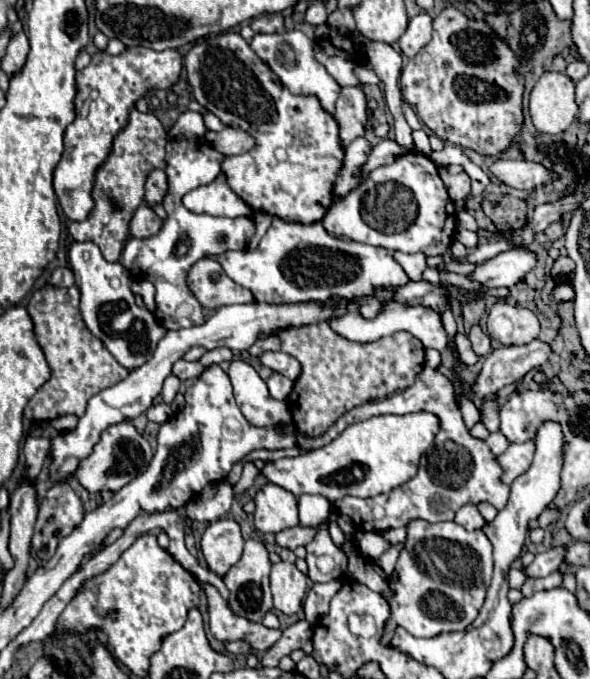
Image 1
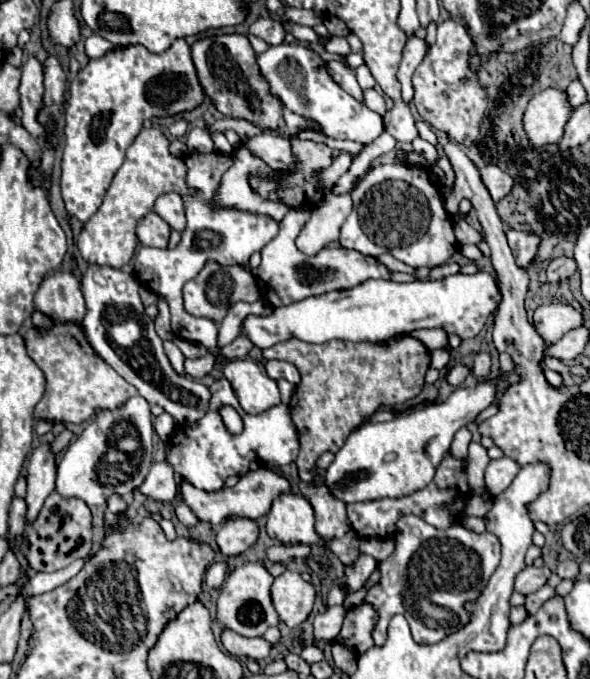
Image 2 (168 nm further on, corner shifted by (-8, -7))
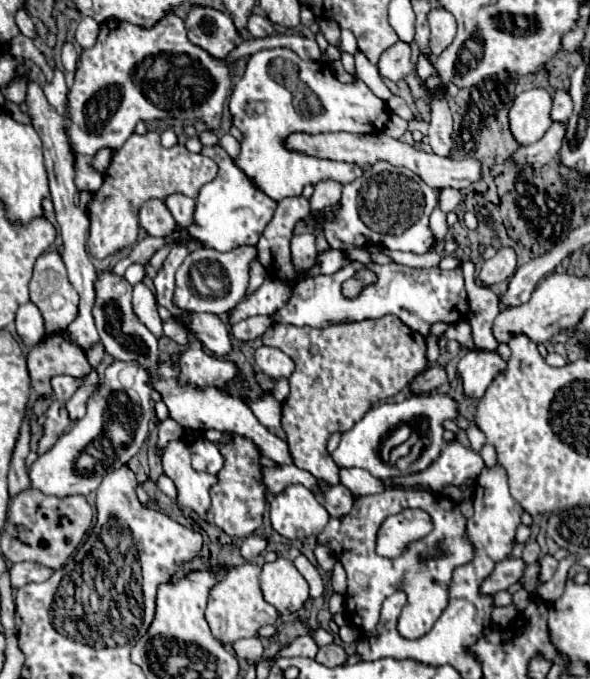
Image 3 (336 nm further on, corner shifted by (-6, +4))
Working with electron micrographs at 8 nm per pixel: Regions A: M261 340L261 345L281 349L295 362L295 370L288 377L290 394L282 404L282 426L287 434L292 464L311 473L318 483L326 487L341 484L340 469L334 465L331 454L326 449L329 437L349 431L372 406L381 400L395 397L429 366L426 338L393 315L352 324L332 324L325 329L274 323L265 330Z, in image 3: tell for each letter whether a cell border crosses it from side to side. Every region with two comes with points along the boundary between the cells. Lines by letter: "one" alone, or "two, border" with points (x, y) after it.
A: one

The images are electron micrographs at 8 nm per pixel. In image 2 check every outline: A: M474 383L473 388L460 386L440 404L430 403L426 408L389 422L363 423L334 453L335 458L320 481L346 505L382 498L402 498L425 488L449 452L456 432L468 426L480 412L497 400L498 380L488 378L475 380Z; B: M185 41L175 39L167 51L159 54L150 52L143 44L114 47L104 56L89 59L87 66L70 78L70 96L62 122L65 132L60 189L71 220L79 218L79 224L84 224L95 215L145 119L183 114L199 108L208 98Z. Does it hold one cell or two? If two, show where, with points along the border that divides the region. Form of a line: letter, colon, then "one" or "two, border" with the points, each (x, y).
A: one
B: one

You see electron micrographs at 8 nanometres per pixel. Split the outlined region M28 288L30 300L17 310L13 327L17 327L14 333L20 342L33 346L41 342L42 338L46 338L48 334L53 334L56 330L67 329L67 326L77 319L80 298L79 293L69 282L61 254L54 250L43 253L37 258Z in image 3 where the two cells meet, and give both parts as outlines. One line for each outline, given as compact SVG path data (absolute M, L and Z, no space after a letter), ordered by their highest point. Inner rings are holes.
M50 250L50 252L43 253L37 258L28 288L31 302L37 305L45 319L47 335L53 334L56 330L67 329L67 326L77 319L80 302L79 293L69 282L69 276L59 252Z
M31 300L21 305L17 310L13 327L17 327L17 331L14 329L16 337L28 346L37 345L42 338L47 336L45 319L41 310Z

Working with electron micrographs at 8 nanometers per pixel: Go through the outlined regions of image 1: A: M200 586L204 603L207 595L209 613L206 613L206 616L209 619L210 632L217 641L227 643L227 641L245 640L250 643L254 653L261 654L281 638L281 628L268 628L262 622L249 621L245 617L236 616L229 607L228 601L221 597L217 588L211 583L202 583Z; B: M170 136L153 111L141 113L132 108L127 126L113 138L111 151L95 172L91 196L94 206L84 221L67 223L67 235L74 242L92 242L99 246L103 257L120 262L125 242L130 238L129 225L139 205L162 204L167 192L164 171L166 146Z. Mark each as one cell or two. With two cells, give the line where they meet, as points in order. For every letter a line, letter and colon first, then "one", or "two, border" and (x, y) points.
A: one
B: two, border (163, 169), (156, 167), (148, 173), (143, 186), (144, 203)

